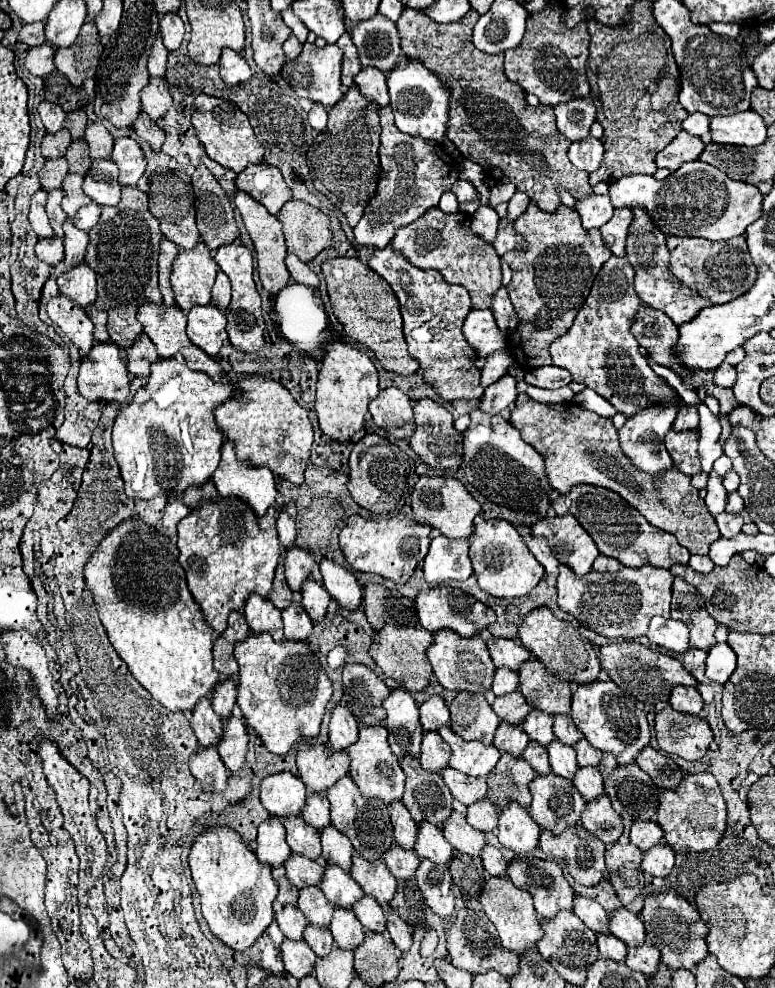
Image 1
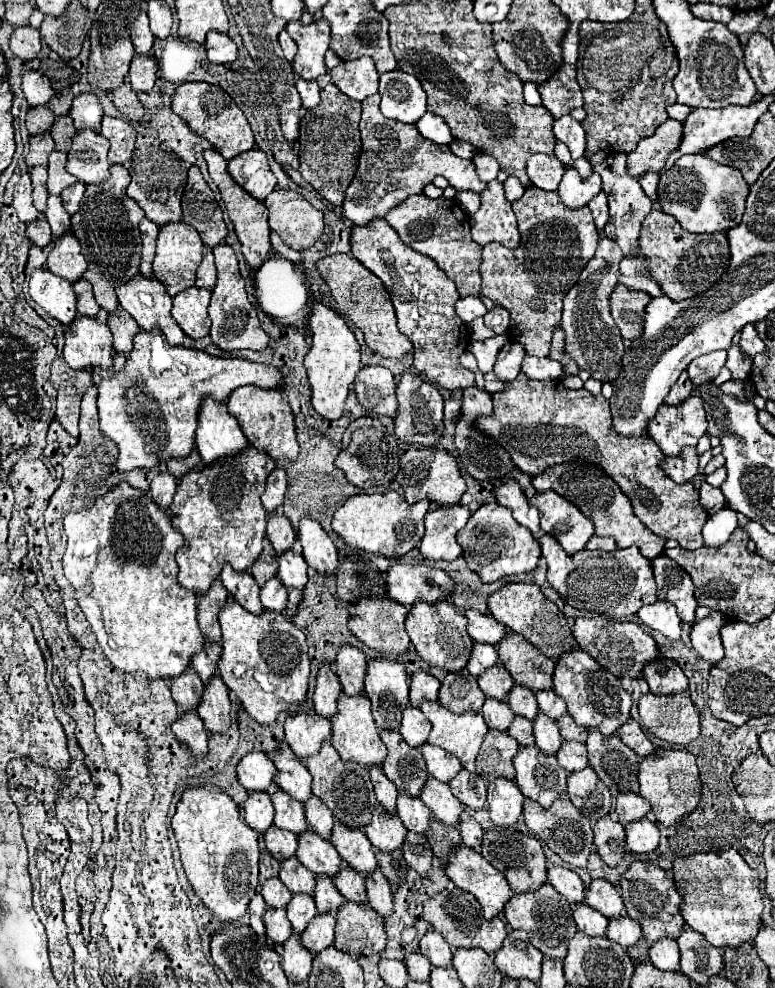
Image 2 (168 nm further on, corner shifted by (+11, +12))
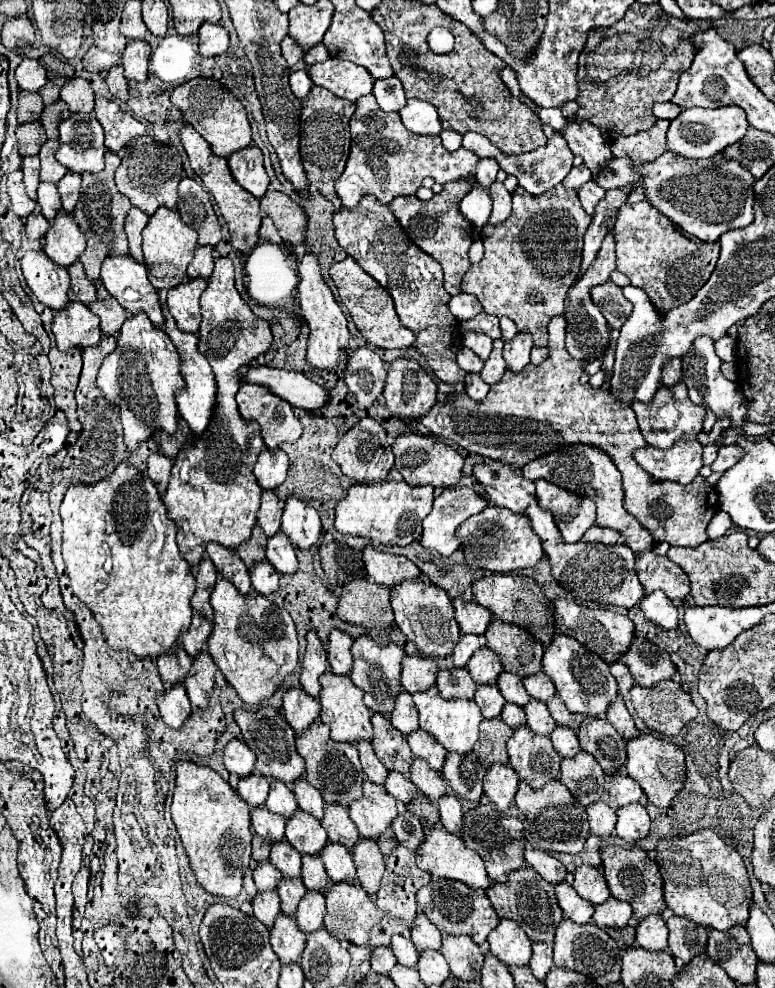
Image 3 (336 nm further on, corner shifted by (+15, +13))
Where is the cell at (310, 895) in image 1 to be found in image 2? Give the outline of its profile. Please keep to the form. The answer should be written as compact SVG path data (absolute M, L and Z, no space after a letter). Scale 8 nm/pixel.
M296 857L282 861L280 879L290 889L290 893L312 895L314 887L316 887L316 875L308 873L308 869L304 865L300 865L300 861Z

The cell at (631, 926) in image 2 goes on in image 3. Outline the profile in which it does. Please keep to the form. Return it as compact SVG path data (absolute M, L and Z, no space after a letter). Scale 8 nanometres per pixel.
M614 898L596 906L594 910L594 922L600 928L626 928L630 918L632 918L630 904L614 900Z

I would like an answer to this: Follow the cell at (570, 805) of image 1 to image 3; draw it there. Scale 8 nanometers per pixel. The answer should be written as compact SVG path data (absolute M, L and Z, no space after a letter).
M528 726L514 730L514 736L508 740L508 756L518 778L532 788L542 788L560 774L562 758L554 750L550 738L534 734Z

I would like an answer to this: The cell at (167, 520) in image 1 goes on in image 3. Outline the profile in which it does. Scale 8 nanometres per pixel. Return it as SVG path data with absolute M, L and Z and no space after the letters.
M156 452L148 458L148 476L152 478L160 496L164 496L166 486L170 482L170 470L172 470L172 460L166 458L164 454Z

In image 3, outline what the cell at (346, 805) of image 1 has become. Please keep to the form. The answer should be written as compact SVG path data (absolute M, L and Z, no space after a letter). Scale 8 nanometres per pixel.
M322 722L312 724L302 736L296 738L296 750L306 762L306 780L316 790L322 790L322 798L326 804L350 806L354 800L362 796L362 784L366 780L364 770L358 760L358 750L354 744L332 742L328 736L328 728Z

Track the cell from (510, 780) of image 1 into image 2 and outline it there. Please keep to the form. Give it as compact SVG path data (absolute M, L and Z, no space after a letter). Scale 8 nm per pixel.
M490 729L482 741L480 753L476 757L476 773L486 781L494 781L496 777L514 779L512 759L518 751L518 741L508 733L500 733L498 729Z

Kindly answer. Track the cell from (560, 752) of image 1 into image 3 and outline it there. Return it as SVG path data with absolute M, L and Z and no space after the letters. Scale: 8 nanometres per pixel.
M530 700L524 706L524 712L526 712L526 718L528 718L528 728L532 732L538 732L540 736L550 736L552 730L556 728L556 722L552 720L552 716L550 716L544 702Z

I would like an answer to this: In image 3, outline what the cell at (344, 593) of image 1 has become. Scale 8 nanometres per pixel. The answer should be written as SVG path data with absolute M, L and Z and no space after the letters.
M288 498L282 514L282 530L300 550L312 550L320 546L322 522L312 506L306 506L298 498Z

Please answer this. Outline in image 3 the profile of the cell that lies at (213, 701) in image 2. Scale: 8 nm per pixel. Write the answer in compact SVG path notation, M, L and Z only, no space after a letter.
M202 652L198 658L194 658L194 664L184 680L190 702L194 706L198 706L200 710L204 710L208 706L210 690L214 690L214 686L216 686L214 674L216 674L214 660L210 658L208 652Z

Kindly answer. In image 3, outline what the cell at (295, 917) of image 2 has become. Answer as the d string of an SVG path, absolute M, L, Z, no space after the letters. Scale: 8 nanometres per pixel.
M282 878L282 882L278 884L278 896L282 900L282 912L286 916L294 916L300 900L306 896L304 882L300 878L296 878L296 880L284 880Z

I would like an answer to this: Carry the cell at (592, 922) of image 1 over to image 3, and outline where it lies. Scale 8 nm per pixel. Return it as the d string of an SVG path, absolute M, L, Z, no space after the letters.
M526 850L524 852L526 862L550 884L562 884L566 882L566 874L568 870L564 868L562 862L558 862L554 856L546 854L546 852L538 852L538 850Z

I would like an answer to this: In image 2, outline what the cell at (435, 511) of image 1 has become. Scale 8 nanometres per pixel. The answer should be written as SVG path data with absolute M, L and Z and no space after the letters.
M440 445L404 451L400 457L400 471L396 475L396 481L402 485L408 503L430 499L430 501L436 501L438 505L456 505L460 503L460 497L466 491L466 483L464 483L464 477L460 475L456 459L448 455L448 451Z

